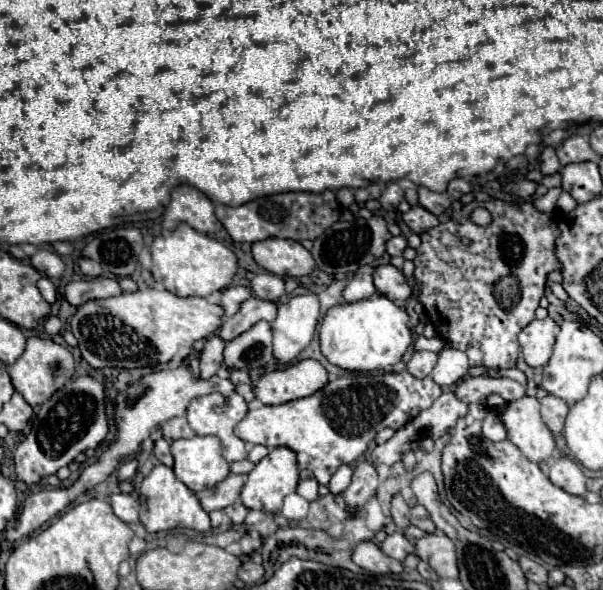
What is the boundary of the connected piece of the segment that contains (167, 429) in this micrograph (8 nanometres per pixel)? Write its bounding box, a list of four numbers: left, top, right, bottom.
[162,417,196,441]

